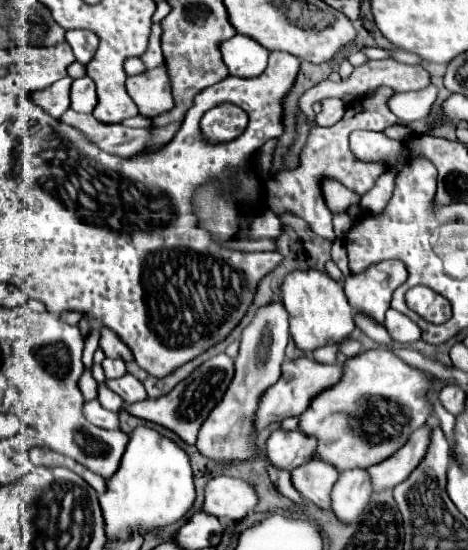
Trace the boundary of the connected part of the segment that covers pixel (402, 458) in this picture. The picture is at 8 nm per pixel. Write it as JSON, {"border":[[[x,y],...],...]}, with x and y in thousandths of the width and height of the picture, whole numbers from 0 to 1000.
{"border":[[[900,776],[831,835],[823,835],[818,842],[793,845],[784,860],[793,867],[797,893],[810,896],[823,889],[840,889],[848,878],[857,878],[895,845],[895,838],[912,820],[912,809],[917,809],[917,780]]]}

